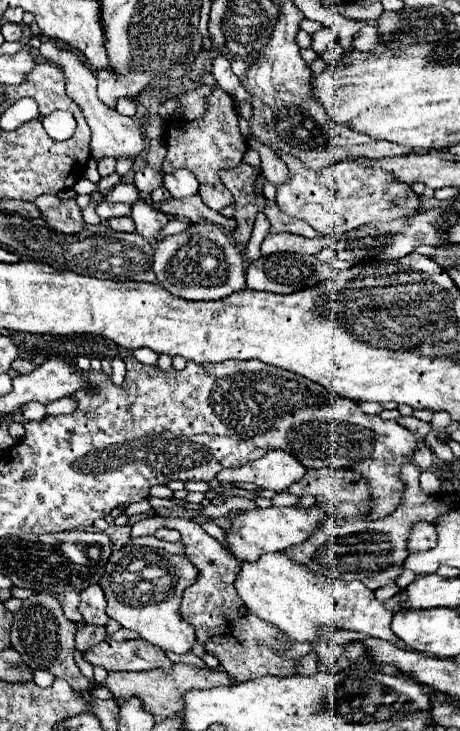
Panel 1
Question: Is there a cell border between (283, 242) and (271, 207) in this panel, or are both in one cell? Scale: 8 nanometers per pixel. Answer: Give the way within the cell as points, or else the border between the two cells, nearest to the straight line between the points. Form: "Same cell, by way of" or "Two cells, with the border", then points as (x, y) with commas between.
Two cells, with the border (269, 233), (277, 234), (287, 232), (297, 234), (300, 236), (305, 236), (306, 238), (311, 239), (321, 237), (321, 235)

